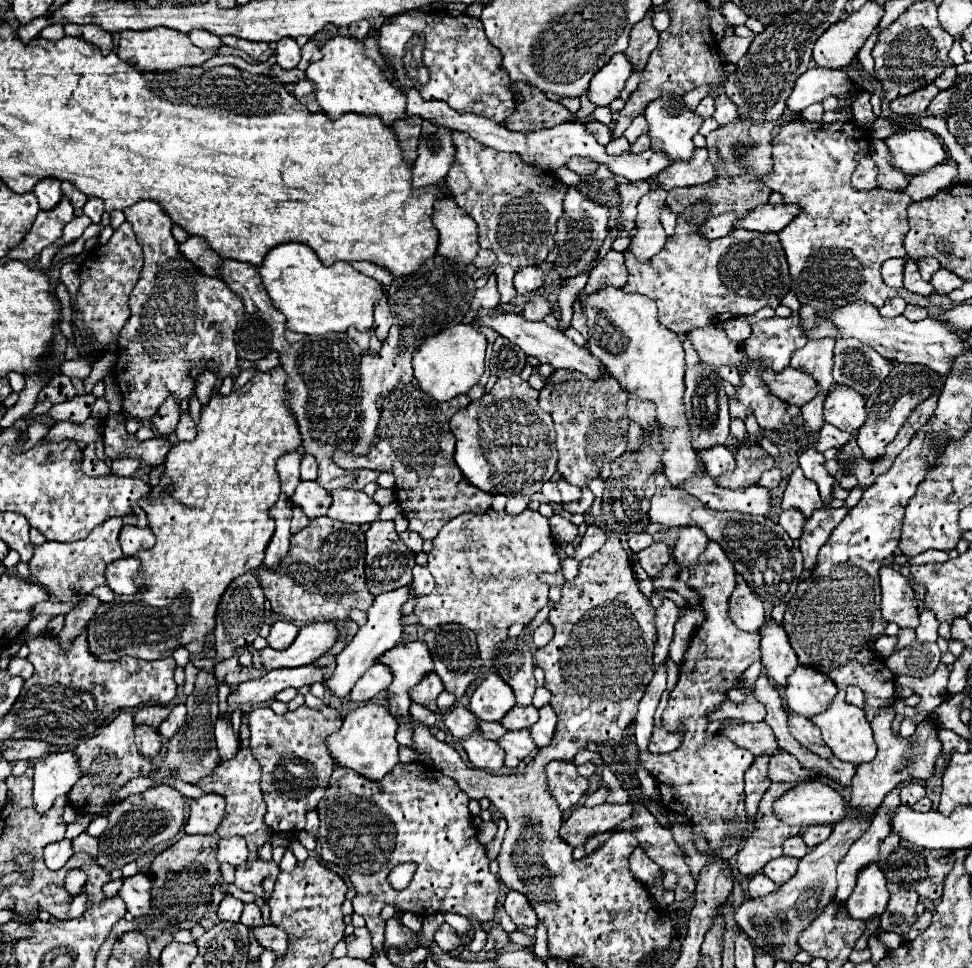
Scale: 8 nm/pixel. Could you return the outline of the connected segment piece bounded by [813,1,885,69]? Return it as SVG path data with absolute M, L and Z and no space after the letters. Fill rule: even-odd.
M869 1L859 11L851 13L845 21L833 23L815 43L813 63L825 69L845 69L863 47L865 39L879 25L883 5Z

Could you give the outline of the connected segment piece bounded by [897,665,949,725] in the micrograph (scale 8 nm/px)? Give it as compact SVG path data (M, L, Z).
M939 665L937 671L925 679L915 679L915 677L897 677L899 685L911 687L913 693L921 697L921 703L917 705L917 715L911 719L915 725L921 721L929 719L929 715L947 699L947 679L949 679L949 669L945 665Z

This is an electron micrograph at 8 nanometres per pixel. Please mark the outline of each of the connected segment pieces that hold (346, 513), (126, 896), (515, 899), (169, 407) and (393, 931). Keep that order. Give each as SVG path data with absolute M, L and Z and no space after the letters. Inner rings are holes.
M335 489L331 491L333 505L327 511L327 517L345 521L345 523L373 523L379 517L379 505L365 495L363 491L351 491L351 489Z
M137 873L135 877L123 879L123 887L119 891L119 897L127 903L127 911L133 917L153 915L153 909L151 909L151 879L147 875Z
M509 891L507 897L505 897L505 905L503 907L505 907L507 915L513 919L513 923L531 925L531 927L537 925L537 915L535 915L533 907L529 905L529 901L525 899L525 895Z
M169 397L161 407L159 411L151 417L151 425L153 429L161 435L161 437L169 437L175 427L179 423L179 405L175 403L173 397Z
M397 909L395 917L391 917L391 919L387 921L387 929L385 929L385 945L387 945L387 947L397 947L397 949L401 949L399 945L407 943L407 941L415 935L415 933L411 933L411 931L399 921L399 915L401 915L401 909Z

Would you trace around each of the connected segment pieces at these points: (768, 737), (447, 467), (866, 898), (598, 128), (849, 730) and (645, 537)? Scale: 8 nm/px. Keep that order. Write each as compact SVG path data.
M745 723L745 725L727 725L723 731L733 743L749 749L757 755L773 755L779 751L777 739L767 723Z
M411 381L405 387L395 387L391 391L391 395L387 395L381 401L381 419L379 419L379 427L377 427L377 445L373 445L369 449L369 453L365 455L351 455L353 449L353 441L355 441L355 433L351 431L347 441L343 441L337 451L333 453L333 461L341 467L341 469L373 469L373 471L391 471L395 475L395 501L401 507L401 513L407 517L409 521L409 531L419 533L423 539L433 539L441 527L445 523L449 523L453 517L461 515L461 513L485 513L491 509L493 503L493 495L469 485L465 481L465 477L461 475L461 471L457 469L455 461L453 461L453 449L455 449L455 437L449 429L449 417L455 415L459 409L467 407L467 403L471 403L469 395L461 395L455 397L447 403L439 403L435 401L431 395L427 395L415 381Z
M877 865L865 867L859 877L853 895L847 899L845 907L853 919L869 921L881 917L889 901L889 891L885 885L885 875Z
M589 121L589 123L585 123L585 127L587 127L587 131L589 131L601 145L607 145L607 143L613 139L611 133L609 133L609 127L603 125L603 123L599 123L599 121Z
M839 691L839 695L835 695L833 703L829 705L827 711L823 711L821 715L813 715L811 723L815 723L819 729L821 729L821 735L823 735L823 741L825 745L833 751L835 757L839 757L841 761L849 761L853 765L861 765L861 763L867 763L875 757L875 741L873 741L873 731L871 731L871 725L869 721L865 719L865 713L863 709L855 707L855 705L849 705L845 701L845 691Z
M635 533L631 539L629 539L629 547L633 553L639 553L643 549L647 549L649 545L653 545L653 537L649 533Z

